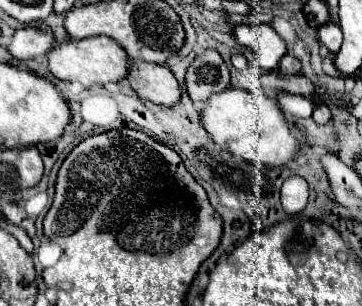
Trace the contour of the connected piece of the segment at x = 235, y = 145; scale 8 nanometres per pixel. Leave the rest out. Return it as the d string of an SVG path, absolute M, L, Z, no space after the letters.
M227 88L225 92L215 94L213 98L209 98L207 108L201 112L201 124L215 144L227 146L227 150L241 160L249 160L249 162L257 162L265 166L283 166L289 158L293 158L301 150L301 140L291 132L291 126L285 120L279 104L275 104L263 92L253 94L253 92L245 92L237 88Z

